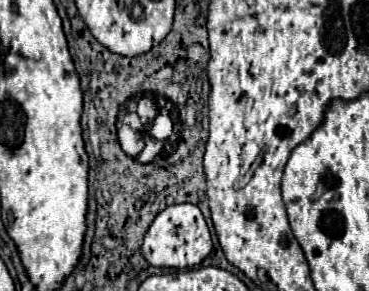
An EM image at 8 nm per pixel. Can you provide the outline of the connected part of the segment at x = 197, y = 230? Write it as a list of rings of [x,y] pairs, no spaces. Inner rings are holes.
[[[183,203],[183,205],[171,205],[155,217],[155,221],[151,223],[151,227],[145,235],[141,249],[143,249],[143,255],[149,265],[183,269],[183,267],[199,265],[211,253],[213,243],[211,243],[209,227],[203,219],[203,213],[199,211],[199,207],[191,205],[191,203]]]

